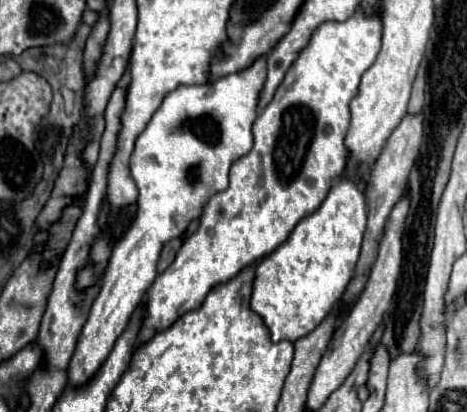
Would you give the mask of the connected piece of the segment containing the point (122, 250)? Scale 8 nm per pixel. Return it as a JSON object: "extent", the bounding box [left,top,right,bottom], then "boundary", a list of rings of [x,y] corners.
{"extent":[68,56,266,388],"boundary":[[[258,56],[248,68],[204,86],[178,86],[164,98],[138,136],[130,158],[130,174],[140,190],[136,220],[114,246],[108,268],[100,280],[100,292],[90,306],[88,320],[68,364],[70,388],[88,384],[100,372],[100,366],[140,306],[144,292],[156,278],[156,262],[164,242],[180,236],[188,224],[200,216],[202,206],[216,192],[226,190],[232,164],[250,152],[250,128],[258,114],[264,82],[266,56]]]}

